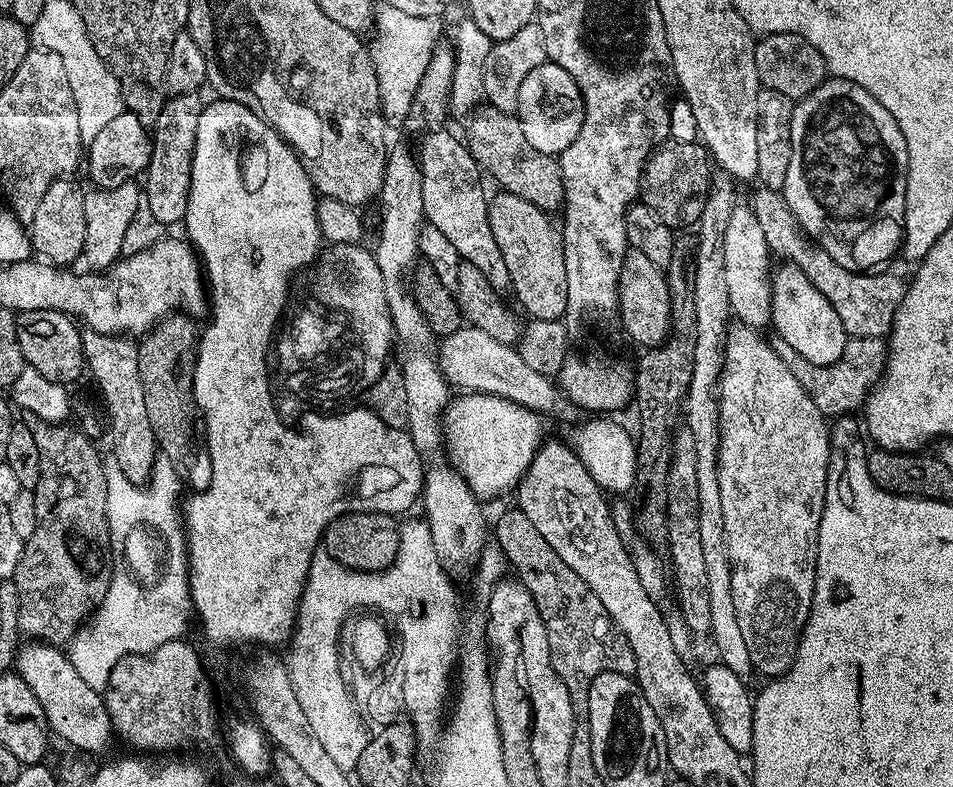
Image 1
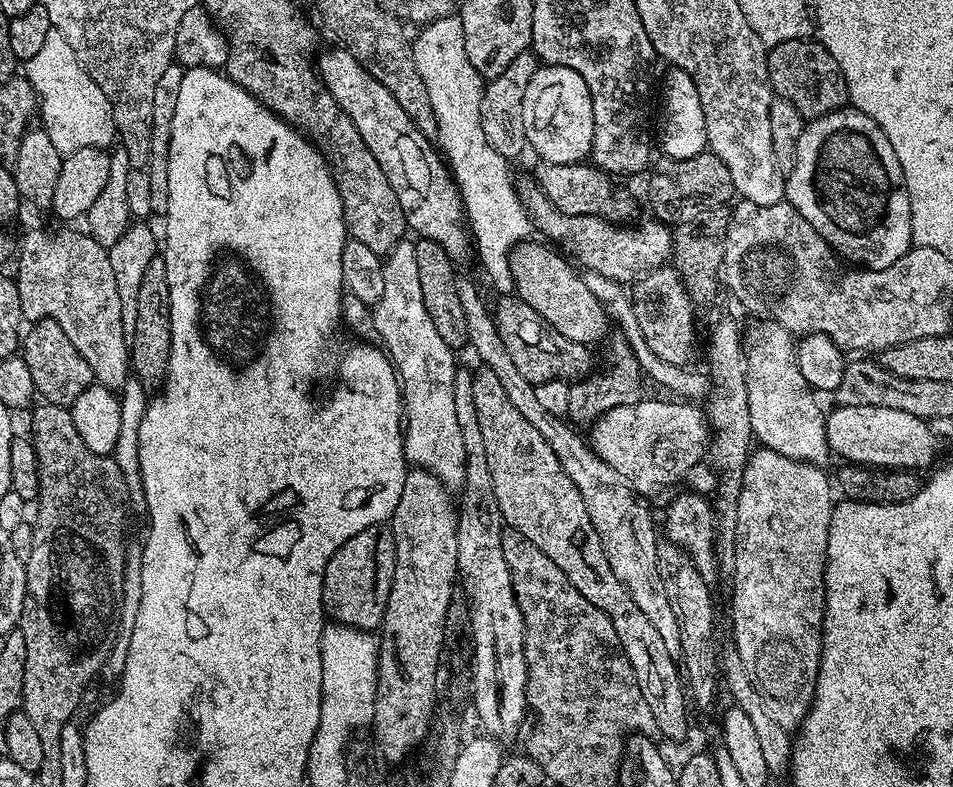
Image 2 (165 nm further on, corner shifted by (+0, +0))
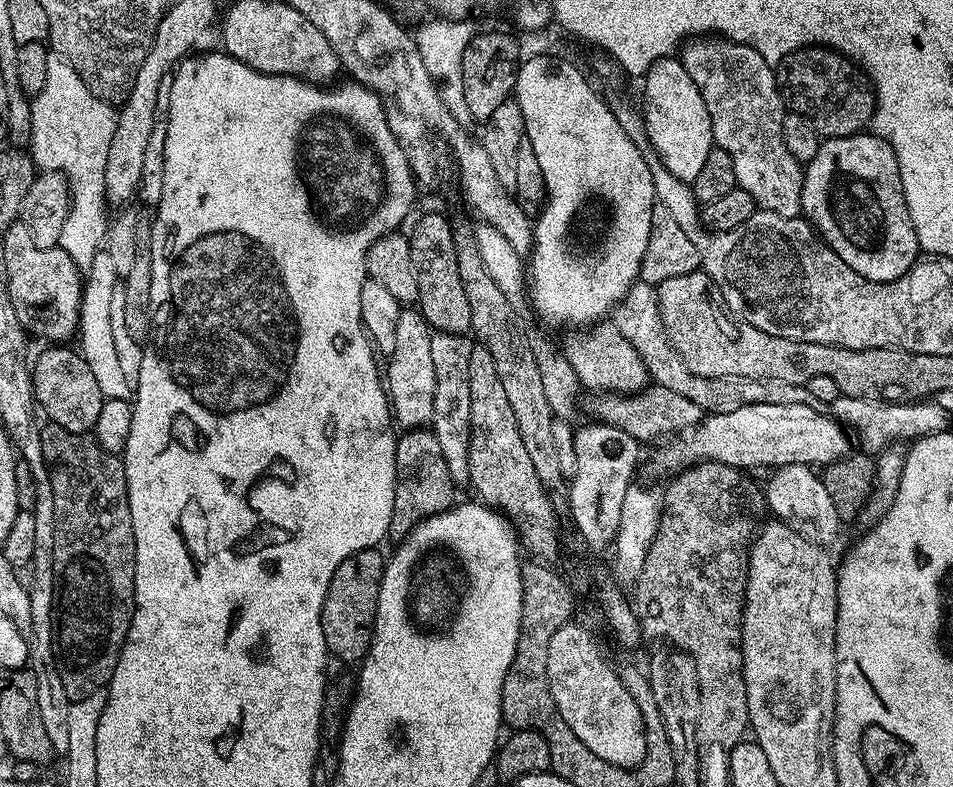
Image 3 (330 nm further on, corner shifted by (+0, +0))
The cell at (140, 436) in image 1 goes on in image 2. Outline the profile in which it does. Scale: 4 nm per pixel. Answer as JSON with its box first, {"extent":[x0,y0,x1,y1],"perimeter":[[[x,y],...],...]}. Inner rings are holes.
{"extent":[14,232,130,390],"perimeter":[[[28,232],[18,244],[18,259],[15,261],[16,272],[14,271],[14,279],[18,286],[18,298],[22,298],[22,314],[25,321],[35,322],[37,320],[53,320],[58,322],[58,326],[62,326],[62,330],[66,330],[66,338],[70,338],[70,342],[74,342],[74,350],[78,350],[78,354],[82,354],[82,358],[86,358],[86,362],[90,366],[95,383],[102,387],[113,390],[123,389],[124,385],[130,379],[130,363],[129,363],[129,339],[123,332],[122,324],[122,303],[118,296],[117,283],[115,282],[113,267],[110,266],[110,258],[108,257],[109,249],[96,241],[92,236],[80,232],[64,232],[59,236],[56,232]]]}

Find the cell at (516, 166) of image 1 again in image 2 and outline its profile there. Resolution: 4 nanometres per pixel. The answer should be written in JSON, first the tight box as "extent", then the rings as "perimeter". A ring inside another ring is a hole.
{"extent":[515,175,673,286],"perimeter":[[[531,175],[524,176],[521,180],[517,179],[515,185],[517,196],[531,220],[531,227],[536,232],[540,231],[545,236],[541,237],[553,245],[572,244],[577,258],[585,264],[584,268],[589,272],[597,272],[623,286],[628,286],[640,277],[647,276],[655,268],[665,267],[671,261],[673,229],[661,220],[641,219],[640,228],[620,226],[615,229],[616,236],[603,236],[604,228],[606,229],[605,221],[598,216],[571,216],[558,210]]]}

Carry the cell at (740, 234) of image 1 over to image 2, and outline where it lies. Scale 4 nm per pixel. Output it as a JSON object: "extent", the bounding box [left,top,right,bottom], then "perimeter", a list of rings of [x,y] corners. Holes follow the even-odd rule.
{"extent":[746,318,830,464],"perimeter":[[[771,318],[746,332],[747,372],[746,392],[753,437],[763,447],[784,457],[824,464],[830,457],[825,422],[827,415],[817,399],[819,397],[798,370],[797,341],[793,333]]]}

